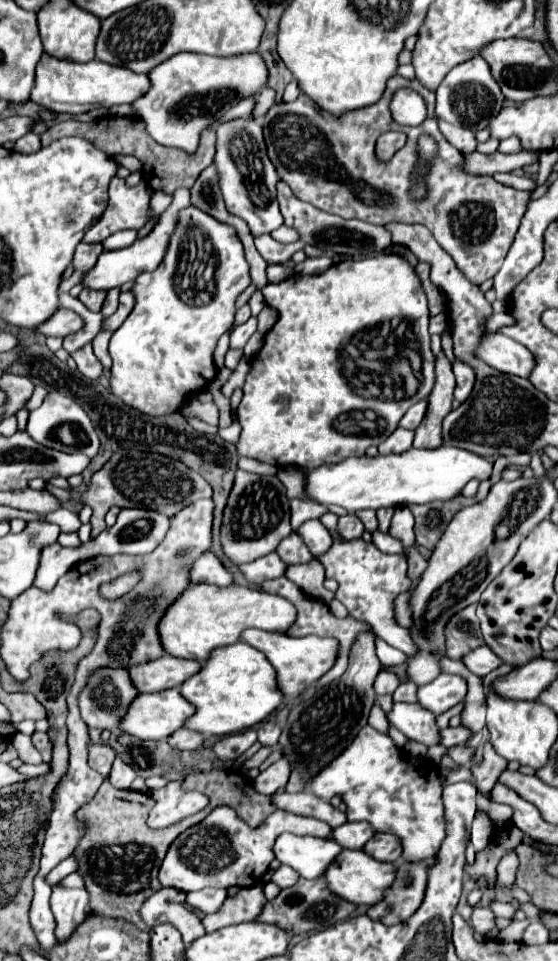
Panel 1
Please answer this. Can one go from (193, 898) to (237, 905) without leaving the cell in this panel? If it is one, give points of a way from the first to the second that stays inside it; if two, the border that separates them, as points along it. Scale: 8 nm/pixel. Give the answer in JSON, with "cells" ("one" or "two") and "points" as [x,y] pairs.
{"cells":"two","points":[[204,915],[216,914],[229,893]]}

